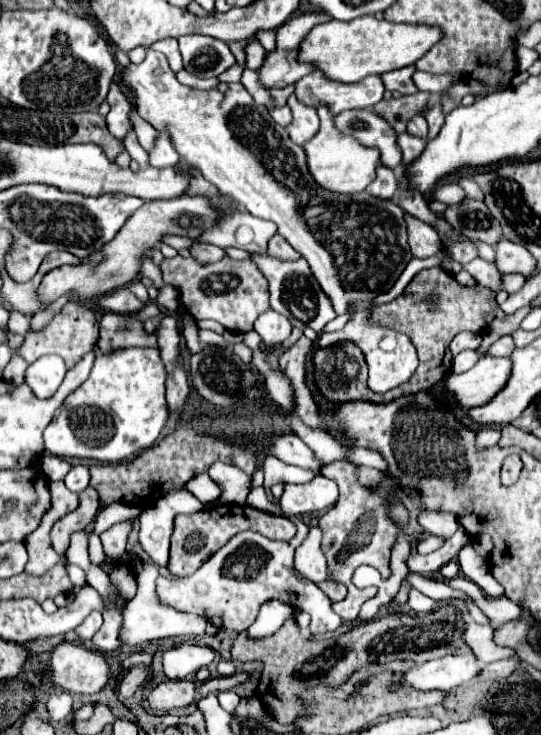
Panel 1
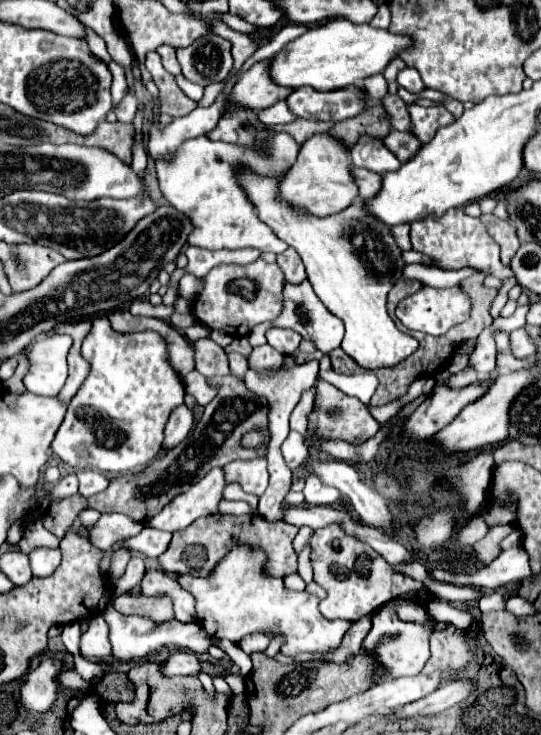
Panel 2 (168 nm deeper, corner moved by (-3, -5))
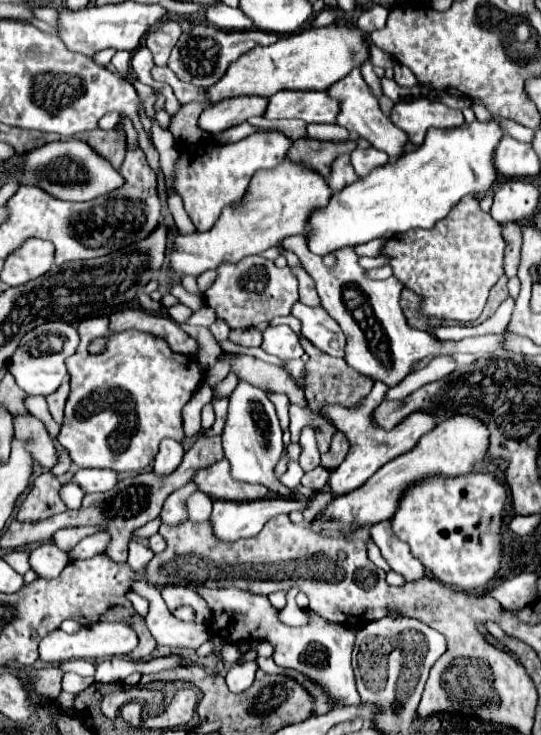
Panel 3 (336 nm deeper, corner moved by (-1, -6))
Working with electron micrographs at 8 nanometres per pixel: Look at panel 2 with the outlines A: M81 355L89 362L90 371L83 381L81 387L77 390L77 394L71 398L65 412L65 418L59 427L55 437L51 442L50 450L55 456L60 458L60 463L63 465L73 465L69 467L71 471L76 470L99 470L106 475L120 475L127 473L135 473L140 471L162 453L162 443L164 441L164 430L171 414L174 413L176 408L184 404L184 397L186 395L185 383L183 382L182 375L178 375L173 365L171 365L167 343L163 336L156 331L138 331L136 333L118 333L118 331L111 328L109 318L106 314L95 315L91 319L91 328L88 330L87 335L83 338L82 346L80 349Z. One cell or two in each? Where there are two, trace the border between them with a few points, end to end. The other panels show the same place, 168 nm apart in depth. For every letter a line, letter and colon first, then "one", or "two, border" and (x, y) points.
A: one

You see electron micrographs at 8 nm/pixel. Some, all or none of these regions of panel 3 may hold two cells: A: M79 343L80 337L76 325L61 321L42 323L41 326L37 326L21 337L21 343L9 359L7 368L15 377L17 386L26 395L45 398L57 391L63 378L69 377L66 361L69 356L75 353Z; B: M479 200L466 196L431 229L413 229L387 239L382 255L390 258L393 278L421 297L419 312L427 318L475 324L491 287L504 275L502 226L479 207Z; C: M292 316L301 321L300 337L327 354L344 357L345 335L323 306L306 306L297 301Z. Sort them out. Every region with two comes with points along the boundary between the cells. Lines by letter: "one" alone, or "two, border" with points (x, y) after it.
A: one
B: one
C: one

